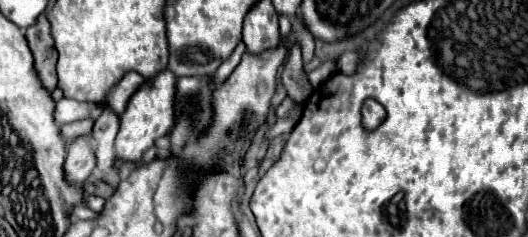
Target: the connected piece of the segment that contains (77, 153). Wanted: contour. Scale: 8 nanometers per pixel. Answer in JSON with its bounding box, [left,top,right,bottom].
[64,135,96,183]

